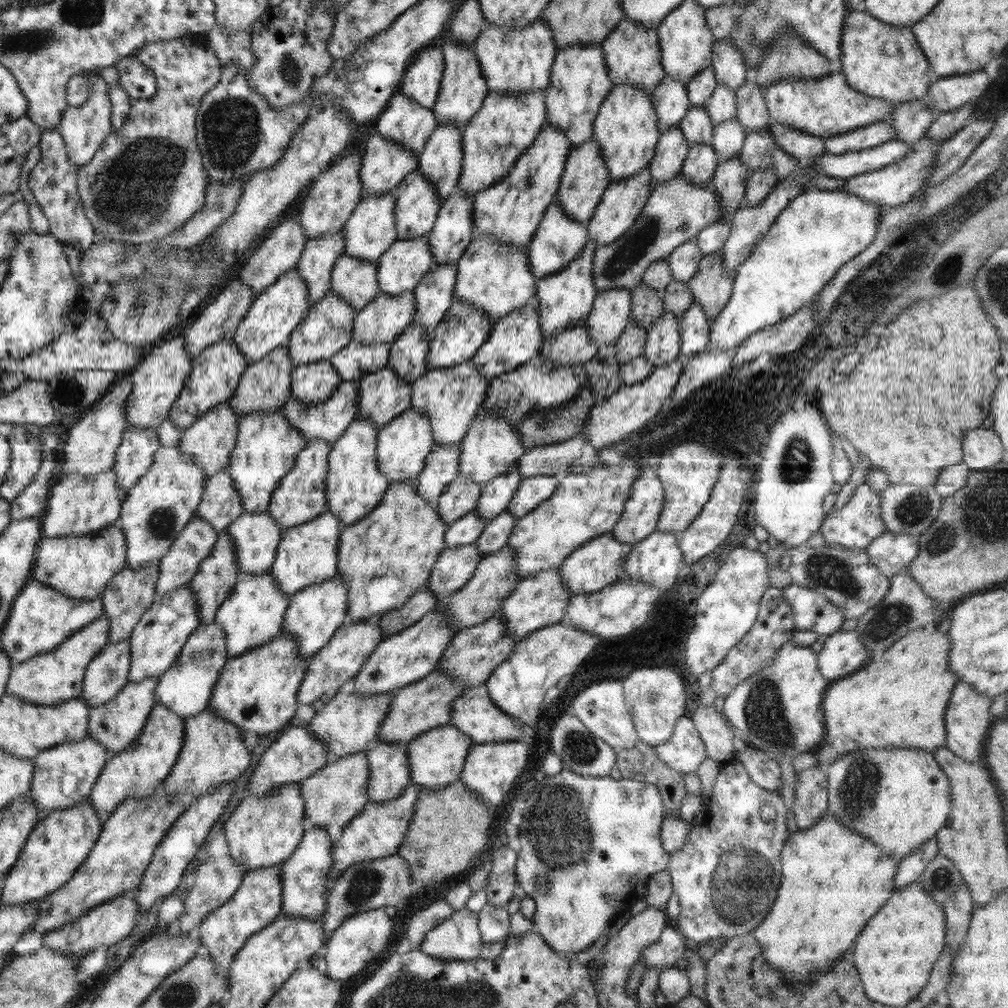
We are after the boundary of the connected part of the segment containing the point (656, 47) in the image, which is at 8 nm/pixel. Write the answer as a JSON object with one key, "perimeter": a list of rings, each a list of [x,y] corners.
{"perimeter":[[[625,17],[605,39],[601,40],[601,47],[605,66],[608,67],[608,76],[614,86],[629,84],[652,93],[665,77],[660,60],[661,48],[656,28],[647,28]]]}

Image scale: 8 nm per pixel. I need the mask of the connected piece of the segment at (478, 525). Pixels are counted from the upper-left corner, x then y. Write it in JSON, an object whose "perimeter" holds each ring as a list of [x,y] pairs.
{"perimeter":[[[475,510],[461,516],[445,530],[445,548],[456,548],[475,543],[486,523],[487,521],[481,518]]]}

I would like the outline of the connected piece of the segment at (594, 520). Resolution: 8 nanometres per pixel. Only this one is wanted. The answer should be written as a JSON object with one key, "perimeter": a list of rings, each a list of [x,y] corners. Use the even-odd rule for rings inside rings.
{"perimeter":[[[624,458],[616,466],[606,466],[606,468],[604,466],[594,466],[587,470],[571,469],[568,473],[562,475],[556,492],[550,498],[540,502],[528,514],[516,519],[512,532],[508,537],[507,546],[511,546],[515,550],[517,574],[524,579],[527,576],[538,574],[541,570],[558,567],[573,550],[579,548],[586,541],[611,532],[624,512],[624,504],[626,504],[632,483],[639,477],[640,467],[638,465],[638,460]]]}

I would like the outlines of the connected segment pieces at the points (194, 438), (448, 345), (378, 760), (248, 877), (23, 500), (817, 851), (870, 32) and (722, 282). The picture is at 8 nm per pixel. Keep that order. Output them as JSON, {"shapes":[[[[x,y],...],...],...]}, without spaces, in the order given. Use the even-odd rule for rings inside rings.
{"shapes":[[[[229,401],[208,411],[182,433],[178,447],[192,462],[195,462],[205,476],[214,476],[228,466],[230,453],[235,447],[240,417],[232,411]]],[[[456,298],[452,301],[452,306],[448,308],[446,314],[440,319],[440,324],[430,334],[428,370],[458,366],[472,360],[476,355],[476,351],[488,338],[493,326],[494,324],[489,321],[489,318],[481,310]]],[[[378,740],[378,745],[367,752],[367,761],[367,795],[370,801],[394,800],[411,784],[406,745]]],[[[280,865],[246,871],[240,888],[232,899],[220,908],[214,909],[198,925],[195,933],[199,935],[202,950],[211,956],[220,975],[226,975],[234,957],[244,946],[244,941],[269,924],[282,910],[282,886]]],[[[48,450],[43,453],[42,468],[34,477],[34,481],[16,499],[11,503],[11,520],[22,520],[41,516],[44,512],[44,506],[48,502],[48,492],[54,482],[54,470],[56,470],[56,454],[54,450]]],[[[825,812],[816,825],[789,836],[781,853],[781,883],[778,896],[764,920],[753,930],[764,958],[787,982],[808,980],[828,972],[850,950],[864,925],[891,898],[895,891],[898,864],[876,843],[840,825],[831,812]]],[[[864,10],[852,11],[844,18],[841,71],[854,90],[894,104],[924,99],[930,83],[940,78],[931,70],[910,27],[884,24]]],[[[721,250],[706,254],[698,263],[696,272],[688,279],[687,287],[693,296],[693,302],[699,302],[706,316],[716,318],[726,306],[732,294],[736,270],[727,270],[723,266]]]]}

